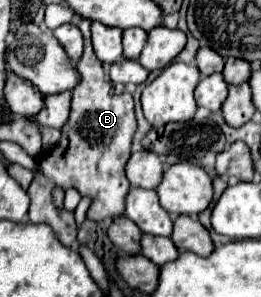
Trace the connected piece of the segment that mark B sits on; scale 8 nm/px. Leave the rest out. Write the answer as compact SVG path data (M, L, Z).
M77 18L77 28L83 32L85 38L85 52L77 64L83 80L73 92L71 102L71 116L61 132L61 140L55 150L49 154L45 162L39 162L43 174L35 174L27 194L31 198L29 206L29 220L31 222L45 222L53 228L57 238L71 246L75 242L77 230L73 214L63 210L57 212L51 200L53 186L63 188L77 188L81 196L91 196L93 204L87 212L87 218L95 222L103 222L105 218L119 218L125 212L125 196L131 188L125 176L125 164L131 156L131 142L137 130L137 120L133 112L133 98L131 94L113 94L113 88L103 78L103 64L97 60L91 44L91 22L85 18Z

